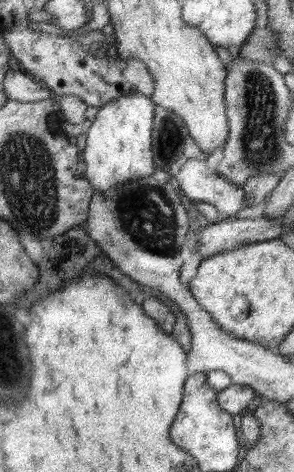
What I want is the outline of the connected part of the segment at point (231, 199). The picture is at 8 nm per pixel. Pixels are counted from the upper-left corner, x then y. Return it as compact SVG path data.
M189 158L175 178L190 202L210 204L216 208L220 219L235 219L239 210L248 206L243 188L209 171L203 160Z

